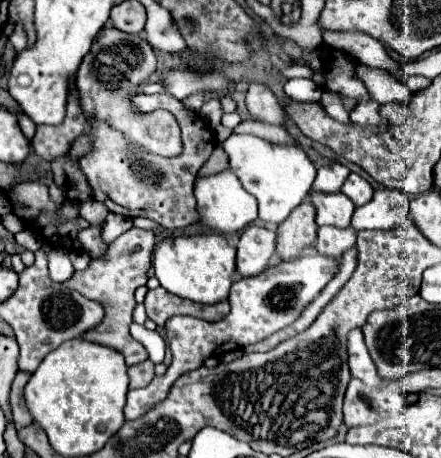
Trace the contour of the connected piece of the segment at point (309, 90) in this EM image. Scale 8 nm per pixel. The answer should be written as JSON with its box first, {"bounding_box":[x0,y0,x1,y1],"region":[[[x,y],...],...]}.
{"bounding_box":[285,78,323,102],"region":[[[291,78],[291,80],[287,80],[287,84],[285,84],[285,94],[287,94],[291,100],[317,102],[317,100],[321,100],[323,90],[321,90],[313,80],[307,80],[307,78]]]}

